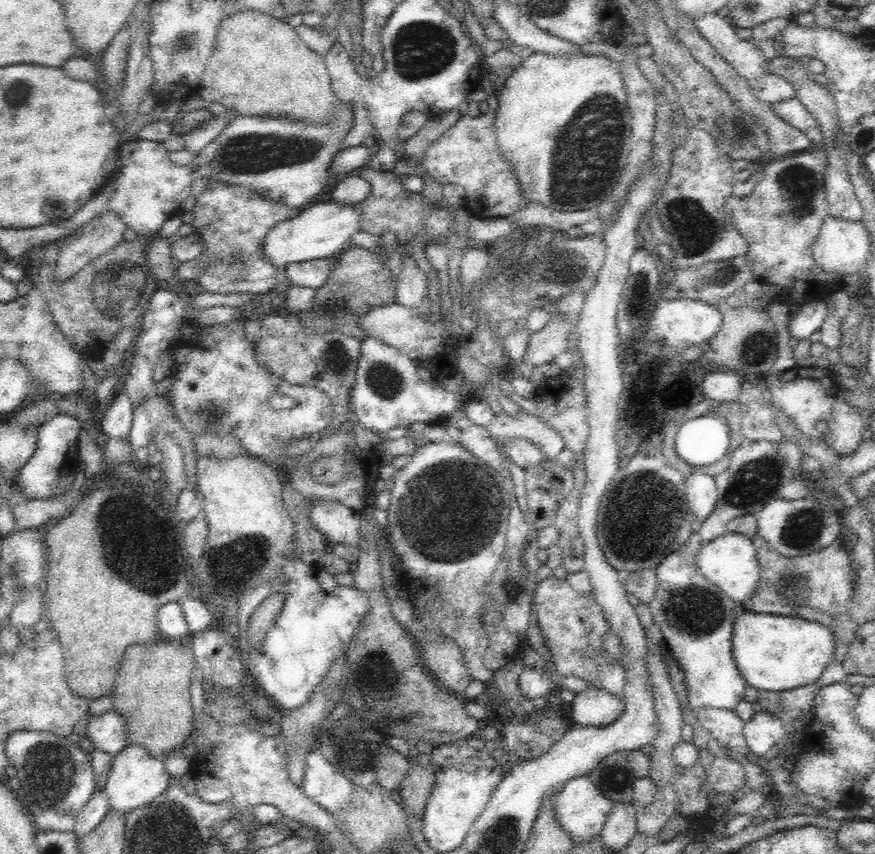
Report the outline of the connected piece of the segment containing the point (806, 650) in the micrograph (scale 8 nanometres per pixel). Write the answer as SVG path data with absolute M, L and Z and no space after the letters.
M744 612L734 620L732 637L734 660L748 685L765 691L784 692L813 687L826 665L834 658L835 640L832 631L817 621L778 614Z

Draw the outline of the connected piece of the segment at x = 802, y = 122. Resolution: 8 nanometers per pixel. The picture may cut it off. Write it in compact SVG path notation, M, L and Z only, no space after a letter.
M796 97L782 100L782 102L773 105L778 117L794 128L798 128L799 131L804 132L812 144L825 141L825 136L818 128L816 119Z

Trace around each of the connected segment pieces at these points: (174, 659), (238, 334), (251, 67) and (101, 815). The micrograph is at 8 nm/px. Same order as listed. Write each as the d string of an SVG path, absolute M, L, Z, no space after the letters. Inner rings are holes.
M176 639L164 640L162 644L132 644L126 648L116 676L116 684L110 694L113 698L113 709L125 718L129 745L140 745L150 756L160 758L189 743L195 725L191 703L191 678L195 668L192 646L182 646Z
M241 319L233 320L226 325L214 327L202 327L194 325L192 320L187 320L183 325L182 337L178 338L170 347L189 348L188 356L174 365L168 377L168 392L170 403L175 409L177 418L182 422L184 428L190 431L192 438L196 439L198 433L210 431L212 434L236 435L242 448L250 455L265 459L265 461L275 465L281 463L282 444L292 439L302 439L316 437L323 428L327 428L332 420L333 405L332 400L324 391L310 385L286 384L280 376L274 376L268 369L260 366L255 359L255 348L248 342L245 336L244 321ZM272 394L289 394L296 402L297 407L290 410L274 410L268 404Z
M260 11L235 12L222 19L207 61L204 72L199 76L199 90L196 93L206 104L220 102L242 116L288 116L314 123L325 123L338 112L340 100L332 90L325 55L310 49L288 21Z
M96 790L88 800L88 803L74 816L75 826L72 830L76 837L86 836L92 832L106 817L110 810L108 796L104 790Z

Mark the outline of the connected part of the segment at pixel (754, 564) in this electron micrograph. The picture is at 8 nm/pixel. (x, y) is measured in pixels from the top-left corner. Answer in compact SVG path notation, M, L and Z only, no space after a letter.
M727 532L710 542L703 543L698 551L698 570L711 584L715 584L734 602L742 602L754 592L760 580L760 564L752 541L743 534Z

